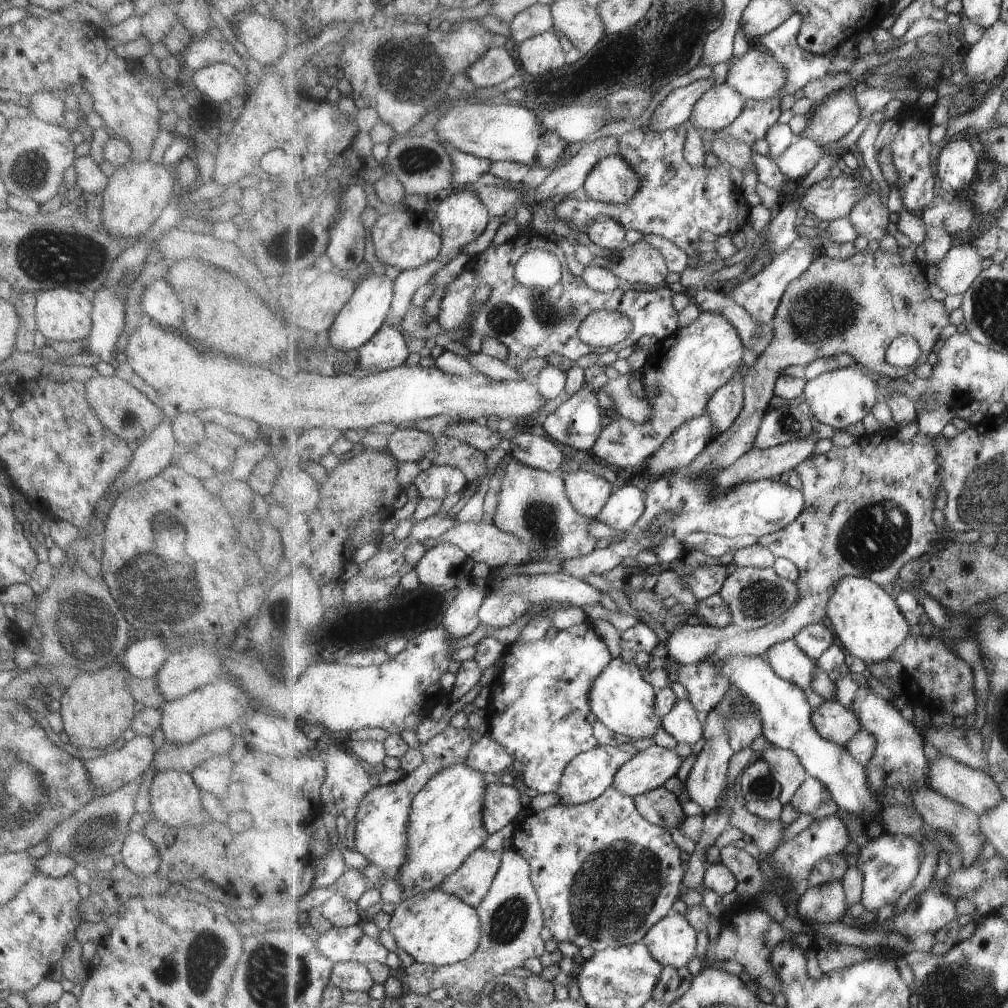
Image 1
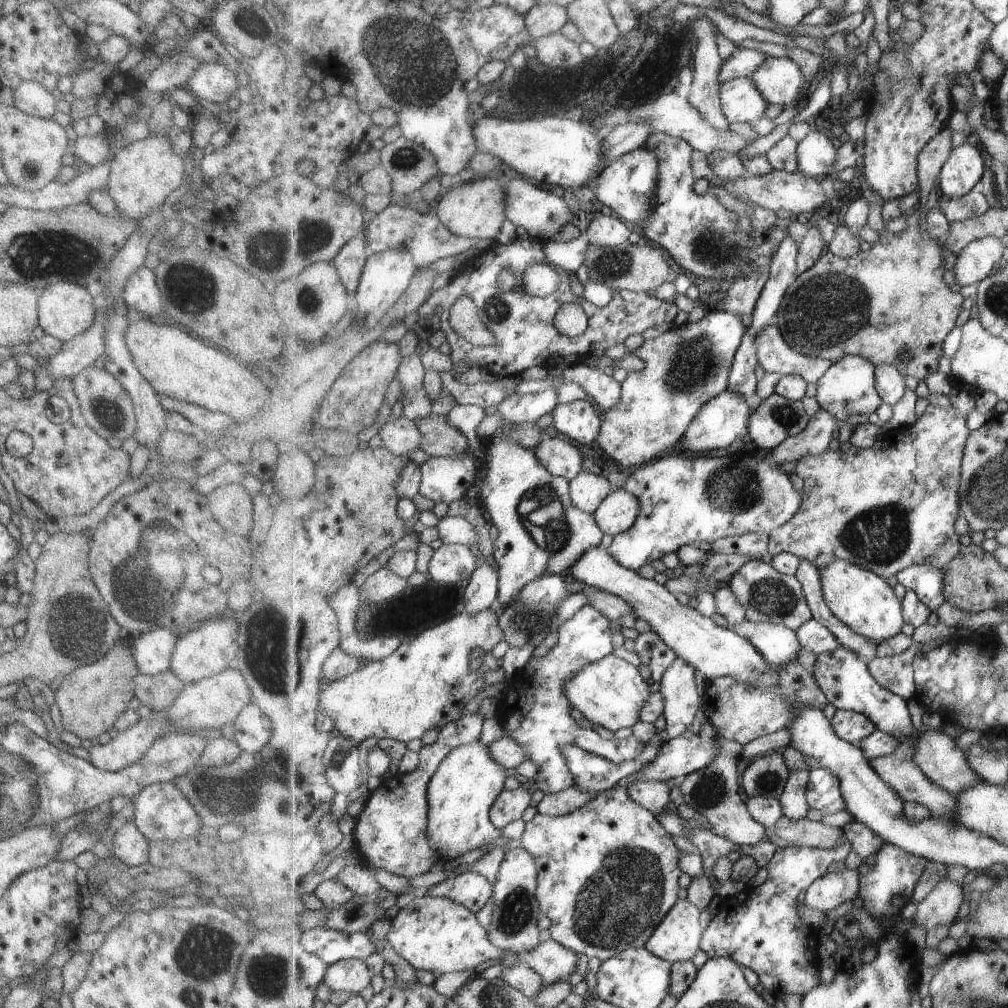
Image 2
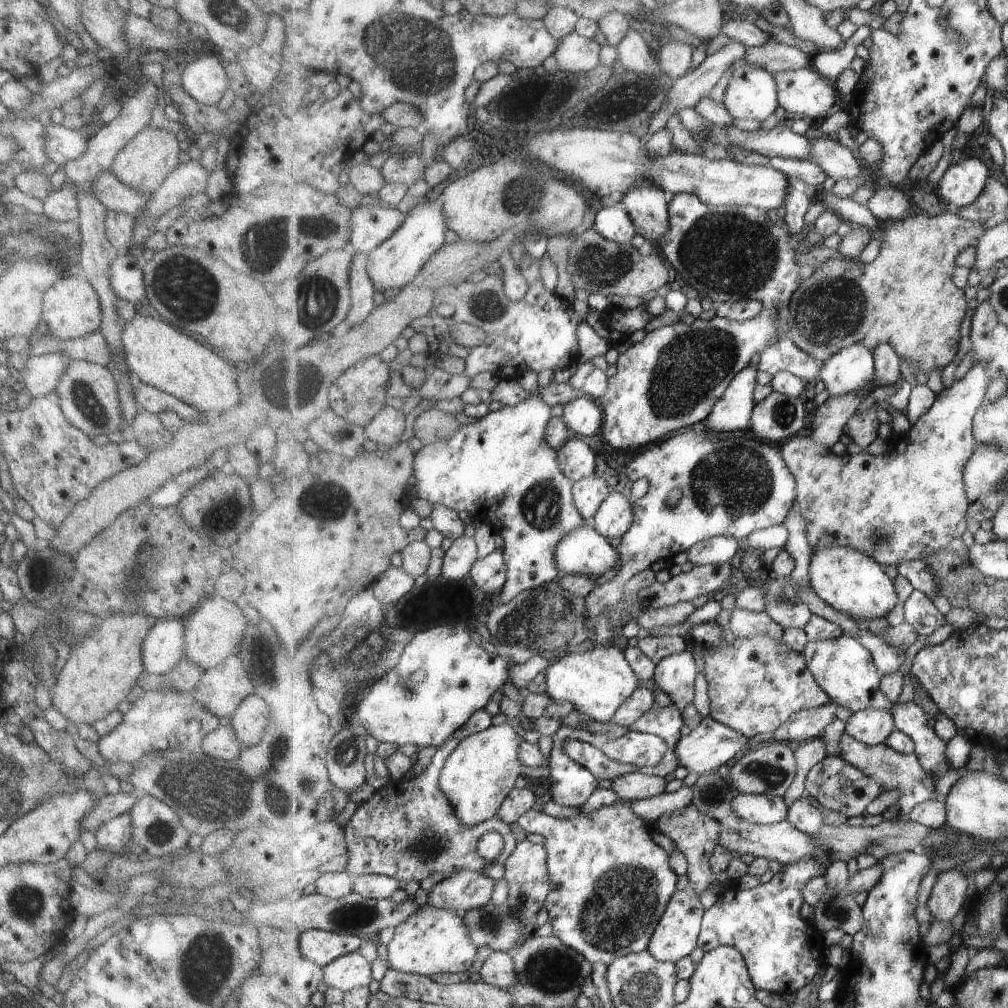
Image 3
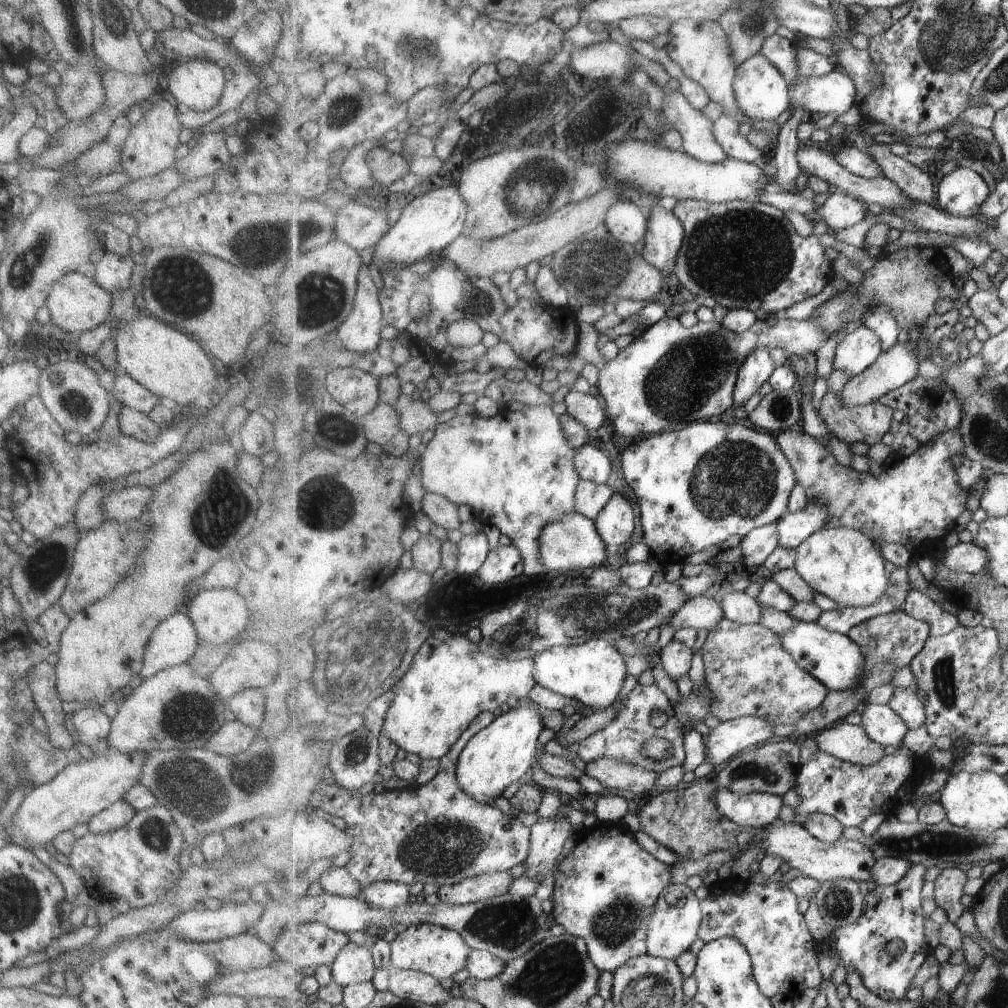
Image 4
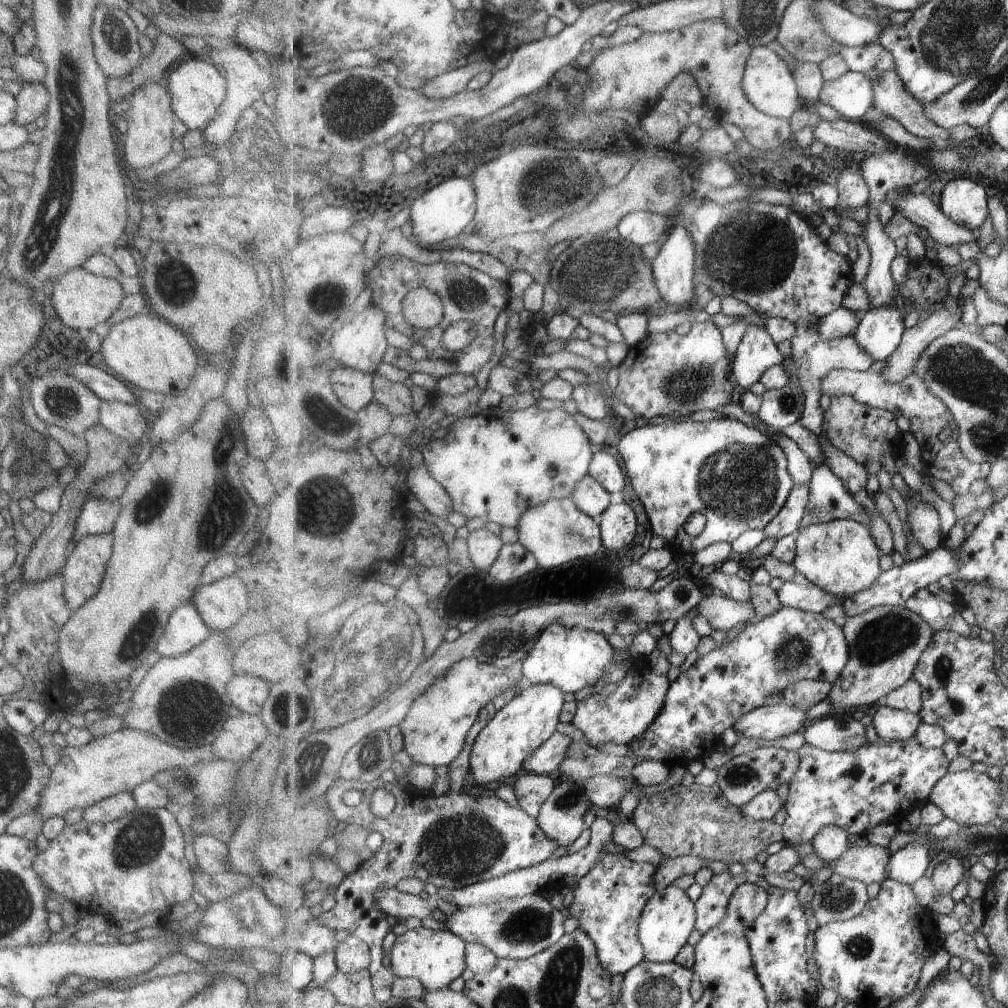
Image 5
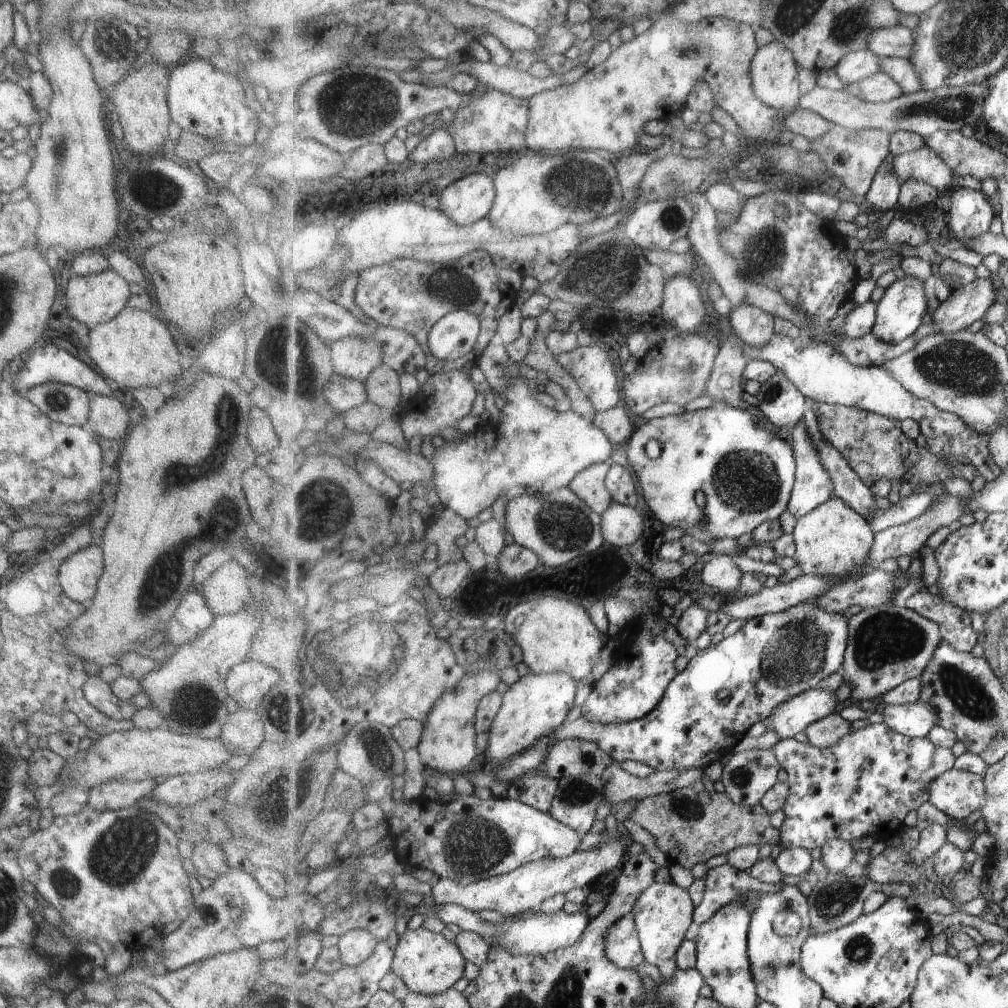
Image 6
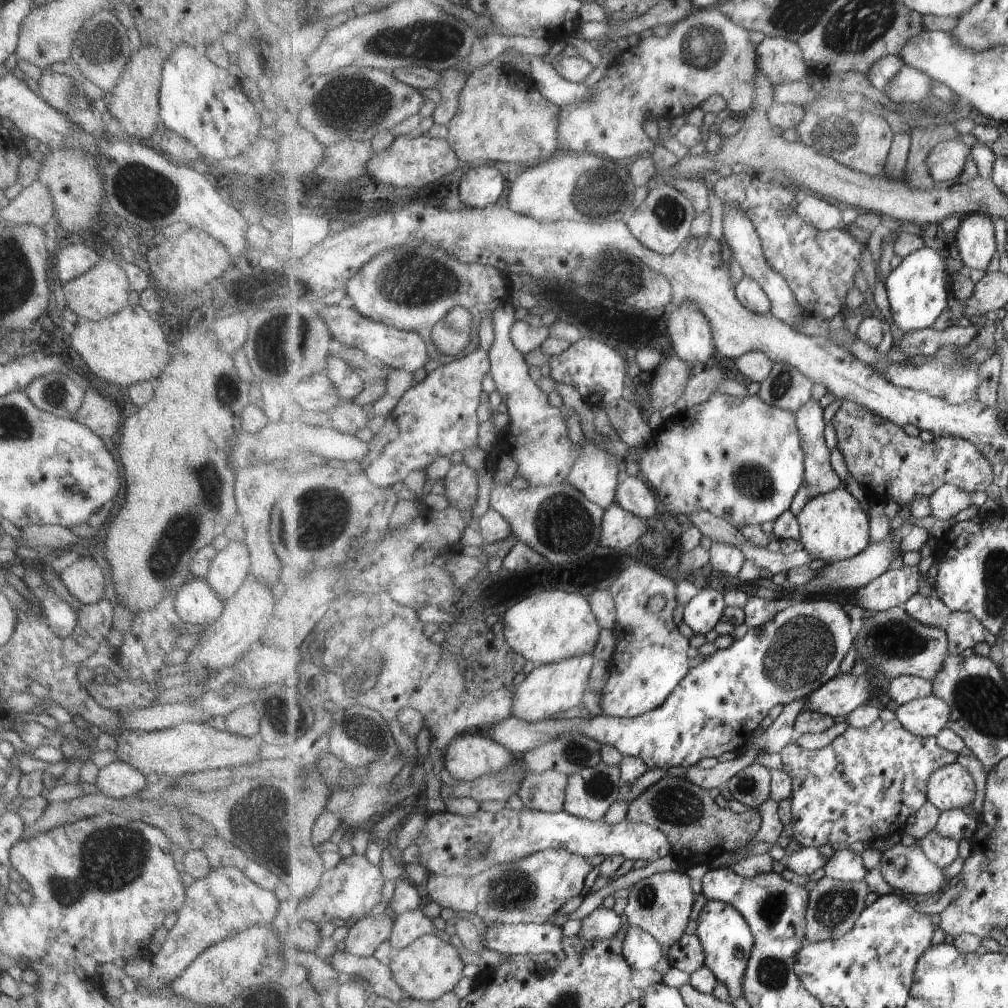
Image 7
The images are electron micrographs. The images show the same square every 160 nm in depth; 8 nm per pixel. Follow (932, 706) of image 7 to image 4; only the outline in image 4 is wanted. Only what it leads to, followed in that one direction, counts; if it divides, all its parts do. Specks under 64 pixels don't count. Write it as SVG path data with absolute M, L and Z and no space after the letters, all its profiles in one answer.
M869 702L860 711L861 726L867 731L873 742L883 746L901 746L903 738L909 732L904 718L889 705L876 705Z

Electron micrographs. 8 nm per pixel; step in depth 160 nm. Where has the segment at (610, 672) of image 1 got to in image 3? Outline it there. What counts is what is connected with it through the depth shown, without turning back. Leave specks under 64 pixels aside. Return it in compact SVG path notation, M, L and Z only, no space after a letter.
M613 646L593 647L581 653L571 653L557 658L545 672L547 692L556 702L570 702L589 719L609 722L625 701L639 689L639 677L624 651Z

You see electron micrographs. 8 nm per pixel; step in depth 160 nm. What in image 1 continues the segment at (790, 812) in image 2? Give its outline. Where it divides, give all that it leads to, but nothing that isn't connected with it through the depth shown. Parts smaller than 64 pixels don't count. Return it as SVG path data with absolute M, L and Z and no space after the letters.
M773 744L761 754L761 759L767 762L773 776L781 783L781 802L790 804L793 795L808 777L801 759L792 750Z

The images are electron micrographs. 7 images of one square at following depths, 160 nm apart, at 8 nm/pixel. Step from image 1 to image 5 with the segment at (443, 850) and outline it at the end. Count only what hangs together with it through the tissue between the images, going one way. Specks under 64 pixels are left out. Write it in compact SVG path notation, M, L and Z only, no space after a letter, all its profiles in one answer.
M525 683L518 689L474 742L469 770L476 784L485 786L495 781L512 782L525 772L524 764L557 733L563 704L565 693L556 686Z

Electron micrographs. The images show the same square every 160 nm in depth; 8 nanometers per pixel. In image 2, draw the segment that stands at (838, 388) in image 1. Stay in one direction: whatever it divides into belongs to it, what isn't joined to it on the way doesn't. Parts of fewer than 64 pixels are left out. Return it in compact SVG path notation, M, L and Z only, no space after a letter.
M847 355L821 377L817 384L816 400L821 408L829 411L841 424L853 414L873 414L884 403L876 385L876 378L876 366L869 359L861 355Z

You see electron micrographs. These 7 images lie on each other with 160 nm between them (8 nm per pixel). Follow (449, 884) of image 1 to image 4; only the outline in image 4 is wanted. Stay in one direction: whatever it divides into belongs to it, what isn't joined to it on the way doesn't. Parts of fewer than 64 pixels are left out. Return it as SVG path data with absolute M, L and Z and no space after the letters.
M509 871L472 876L454 884L443 885L437 891L439 900L450 905L466 905L492 899L509 892L513 876Z

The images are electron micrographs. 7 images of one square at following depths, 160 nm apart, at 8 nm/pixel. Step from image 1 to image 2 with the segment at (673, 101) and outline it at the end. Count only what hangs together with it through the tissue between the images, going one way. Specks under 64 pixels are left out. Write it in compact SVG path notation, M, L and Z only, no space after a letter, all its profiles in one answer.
M736 48L721 65L719 82L724 83L741 77L750 77L768 59L755 50Z

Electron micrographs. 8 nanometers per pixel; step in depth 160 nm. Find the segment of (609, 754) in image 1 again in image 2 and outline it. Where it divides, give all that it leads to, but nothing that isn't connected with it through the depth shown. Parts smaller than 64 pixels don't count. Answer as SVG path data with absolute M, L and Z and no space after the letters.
M653 741L650 748L645 749L635 760L623 763L605 760L601 755L587 752L575 745L564 747L564 754L569 759L569 768L573 771L574 778L577 779L575 787L585 792L604 793L651 762L662 744L663 742Z

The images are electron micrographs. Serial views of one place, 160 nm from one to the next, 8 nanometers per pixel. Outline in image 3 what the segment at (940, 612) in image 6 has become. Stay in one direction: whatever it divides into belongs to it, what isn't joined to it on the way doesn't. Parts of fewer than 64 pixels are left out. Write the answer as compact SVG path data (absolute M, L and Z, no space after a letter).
M914 589L904 602L903 611L905 622L913 624L921 640L931 636L937 628L947 623L945 615L935 608L933 599L917 589Z

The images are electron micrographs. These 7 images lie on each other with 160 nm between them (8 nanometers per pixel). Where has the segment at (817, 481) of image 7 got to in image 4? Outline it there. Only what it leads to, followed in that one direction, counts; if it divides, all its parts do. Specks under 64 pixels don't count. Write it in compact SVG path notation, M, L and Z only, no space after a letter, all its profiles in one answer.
M776 523L753 529L747 536L742 537L737 554L742 554L741 562L744 566L753 570L773 554L780 546Z

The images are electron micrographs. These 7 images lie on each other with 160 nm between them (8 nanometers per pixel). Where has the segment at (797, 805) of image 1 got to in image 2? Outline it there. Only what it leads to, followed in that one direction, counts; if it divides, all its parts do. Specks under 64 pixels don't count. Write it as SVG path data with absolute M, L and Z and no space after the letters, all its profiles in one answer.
M829 769L810 771L806 797L810 808L820 810L825 815L846 810L847 803L842 795L839 779Z

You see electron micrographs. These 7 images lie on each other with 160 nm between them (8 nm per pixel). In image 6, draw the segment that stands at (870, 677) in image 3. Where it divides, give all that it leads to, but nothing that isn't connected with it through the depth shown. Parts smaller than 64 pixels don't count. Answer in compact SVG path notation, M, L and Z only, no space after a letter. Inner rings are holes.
M811 601L750 619L734 635L698 651L671 681L660 705L646 717L628 723L606 725L580 716L573 722L562 724L551 736L551 743L574 738L597 742L615 761L622 763L633 759L652 766L656 771L704 769L711 761L719 761L726 753L733 753L739 738L743 738L742 735L753 724L769 720L773 710L780 704L809 689L817 689L823 680L841 671L848 640L848 619L842 614L820 609ZM721 690L729 691L730 699L726 704L717 700Z

